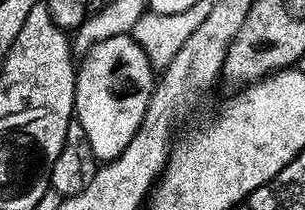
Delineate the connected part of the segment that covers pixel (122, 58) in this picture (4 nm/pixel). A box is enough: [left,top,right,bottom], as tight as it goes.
[74,34,156,163]

